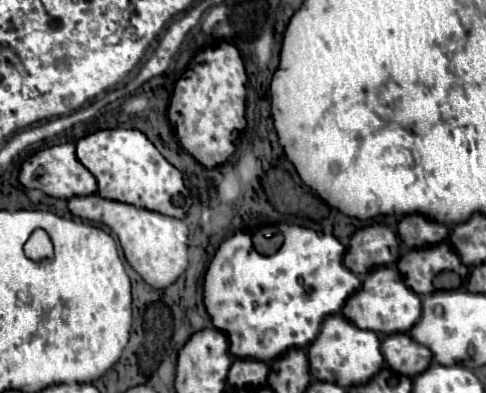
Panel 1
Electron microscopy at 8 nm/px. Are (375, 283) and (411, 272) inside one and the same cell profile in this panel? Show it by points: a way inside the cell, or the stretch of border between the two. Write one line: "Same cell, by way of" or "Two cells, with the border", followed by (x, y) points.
Two cells, with the border (395, 266), (398, 272), (400, 272), (404, 284), (407, 284), (407, 287), (410, 287), (421, 297)

